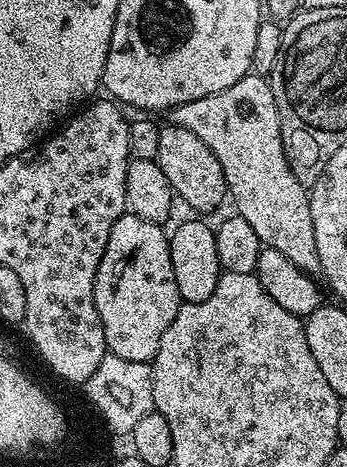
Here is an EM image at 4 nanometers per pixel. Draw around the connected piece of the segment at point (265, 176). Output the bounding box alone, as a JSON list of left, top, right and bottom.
[166,72,321,276]

